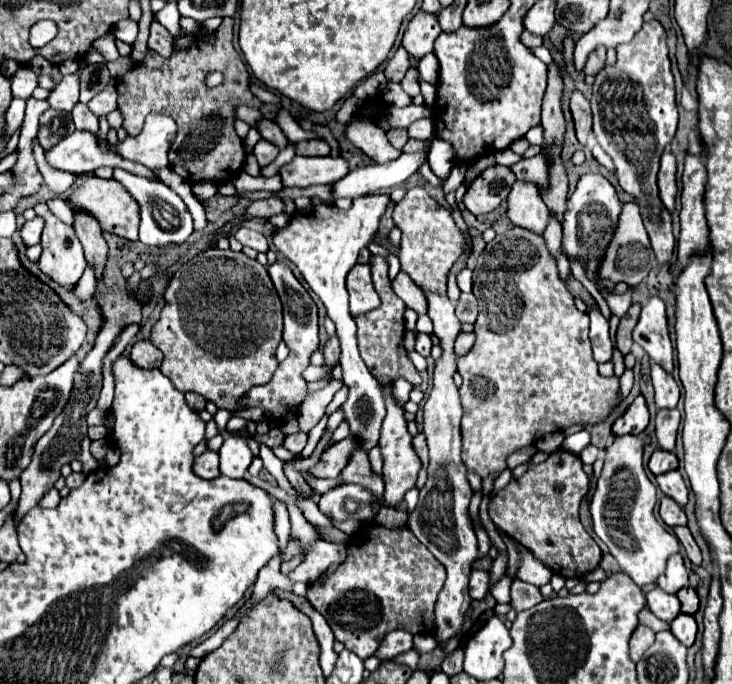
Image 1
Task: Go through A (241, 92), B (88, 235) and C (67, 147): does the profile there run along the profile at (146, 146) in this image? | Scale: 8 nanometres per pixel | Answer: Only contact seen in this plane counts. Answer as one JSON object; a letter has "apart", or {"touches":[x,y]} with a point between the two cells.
{"A":{"touches":[175,134]},"B":"apart","C":{"touches":[134,161]}}

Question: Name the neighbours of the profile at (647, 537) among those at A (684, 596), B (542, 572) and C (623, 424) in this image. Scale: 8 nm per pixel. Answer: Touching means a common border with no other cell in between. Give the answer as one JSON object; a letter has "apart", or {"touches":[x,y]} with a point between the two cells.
{"A":"apart","B":"apart","C":{"touches":[627,434]}}

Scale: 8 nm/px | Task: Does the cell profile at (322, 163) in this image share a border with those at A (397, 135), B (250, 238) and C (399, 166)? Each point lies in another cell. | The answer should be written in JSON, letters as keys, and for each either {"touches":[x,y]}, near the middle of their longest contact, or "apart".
{"A":"apart","B":"apart","C":{"touches":[341,178]}}

